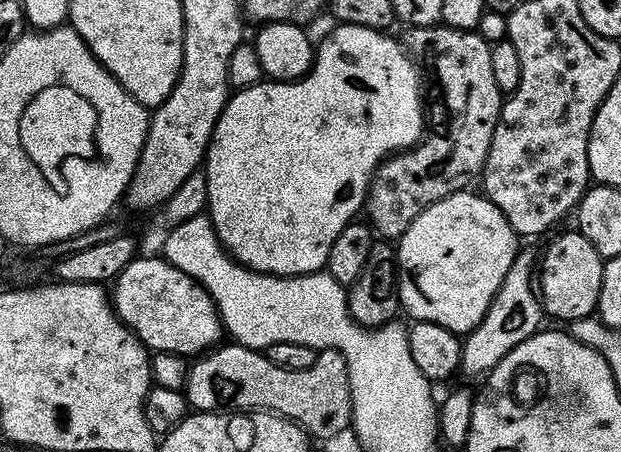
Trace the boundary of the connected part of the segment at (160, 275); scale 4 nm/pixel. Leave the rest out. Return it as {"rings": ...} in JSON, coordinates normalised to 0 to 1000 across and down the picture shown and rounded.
{"rings":[[[259,566],[213,571],[180,626],[179,675],[196,717],[246,779],[322,788],[359,748],[356,704],[335,646]]]}

